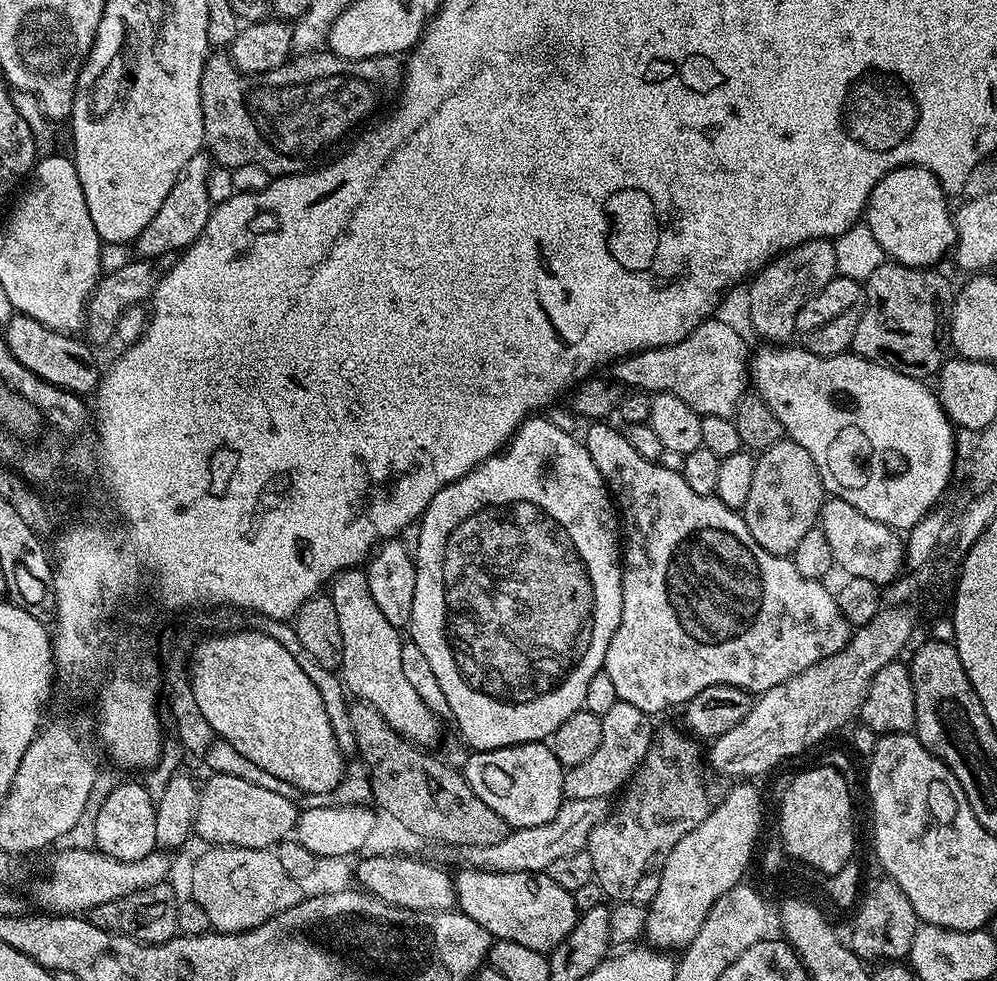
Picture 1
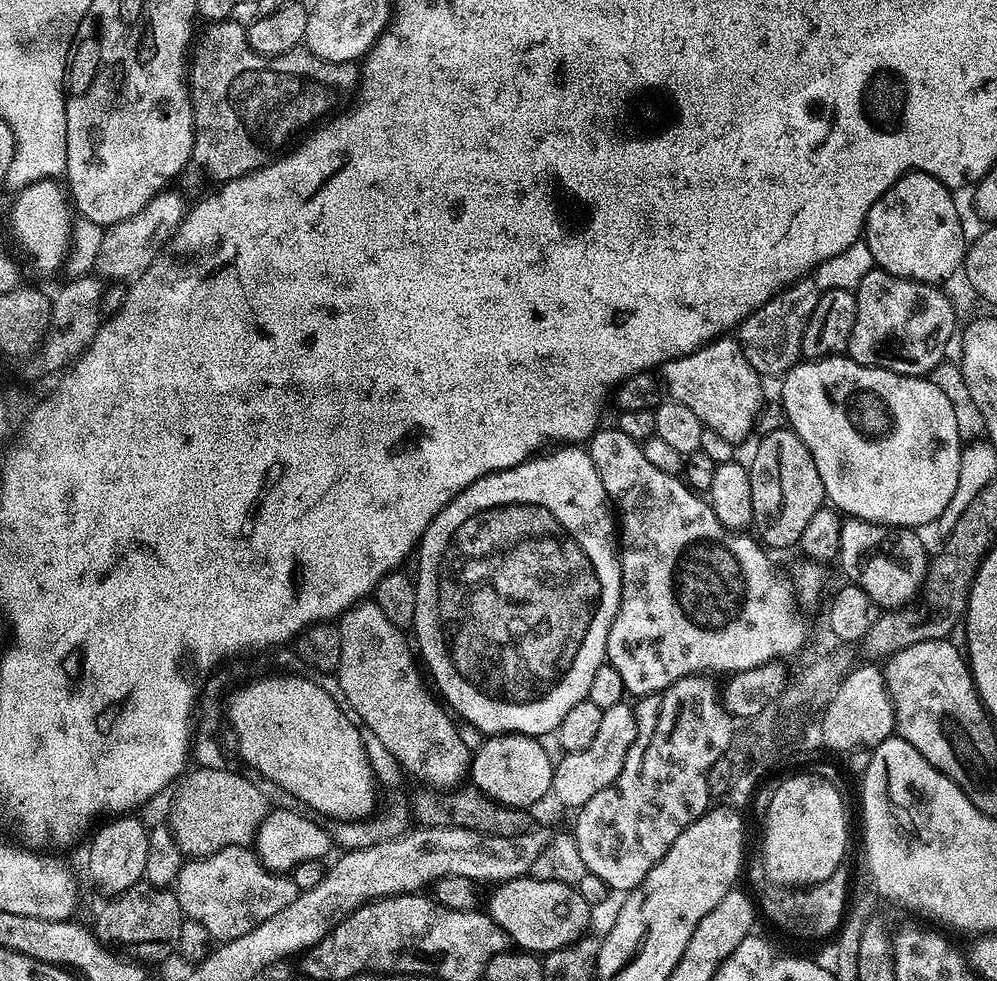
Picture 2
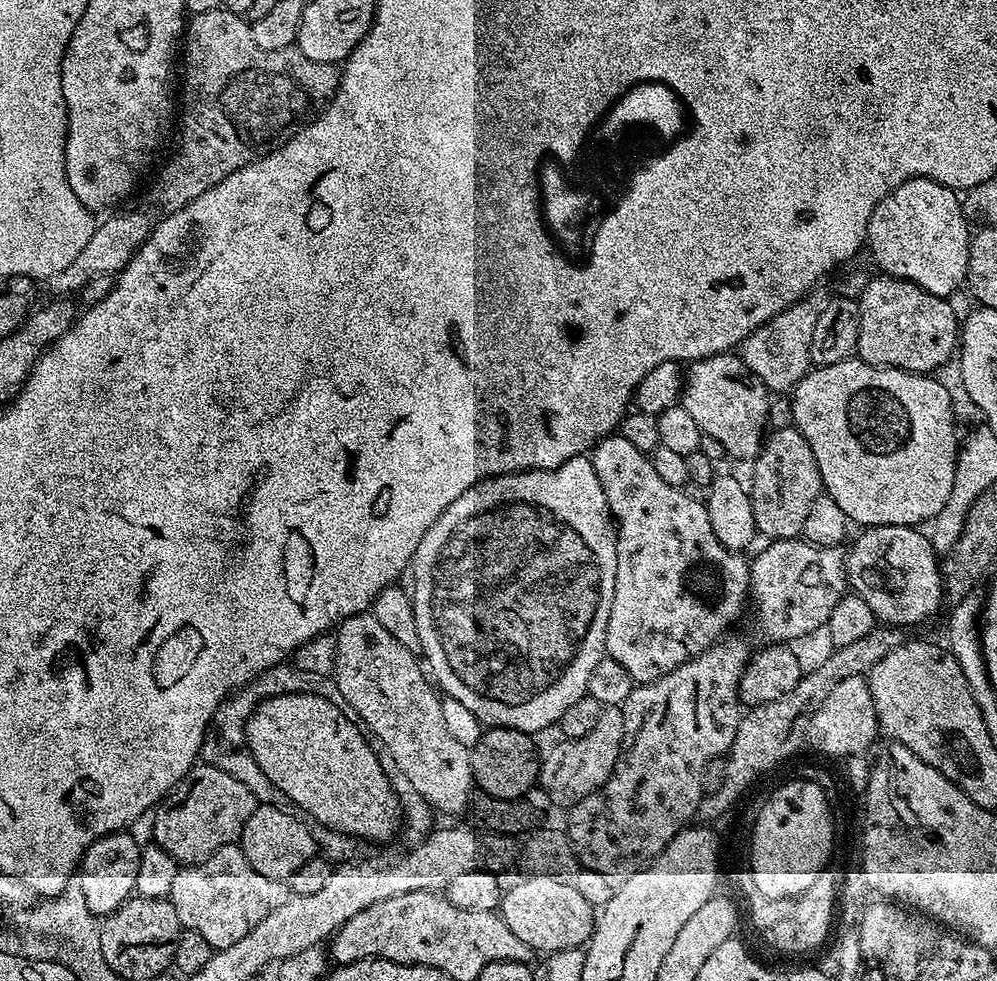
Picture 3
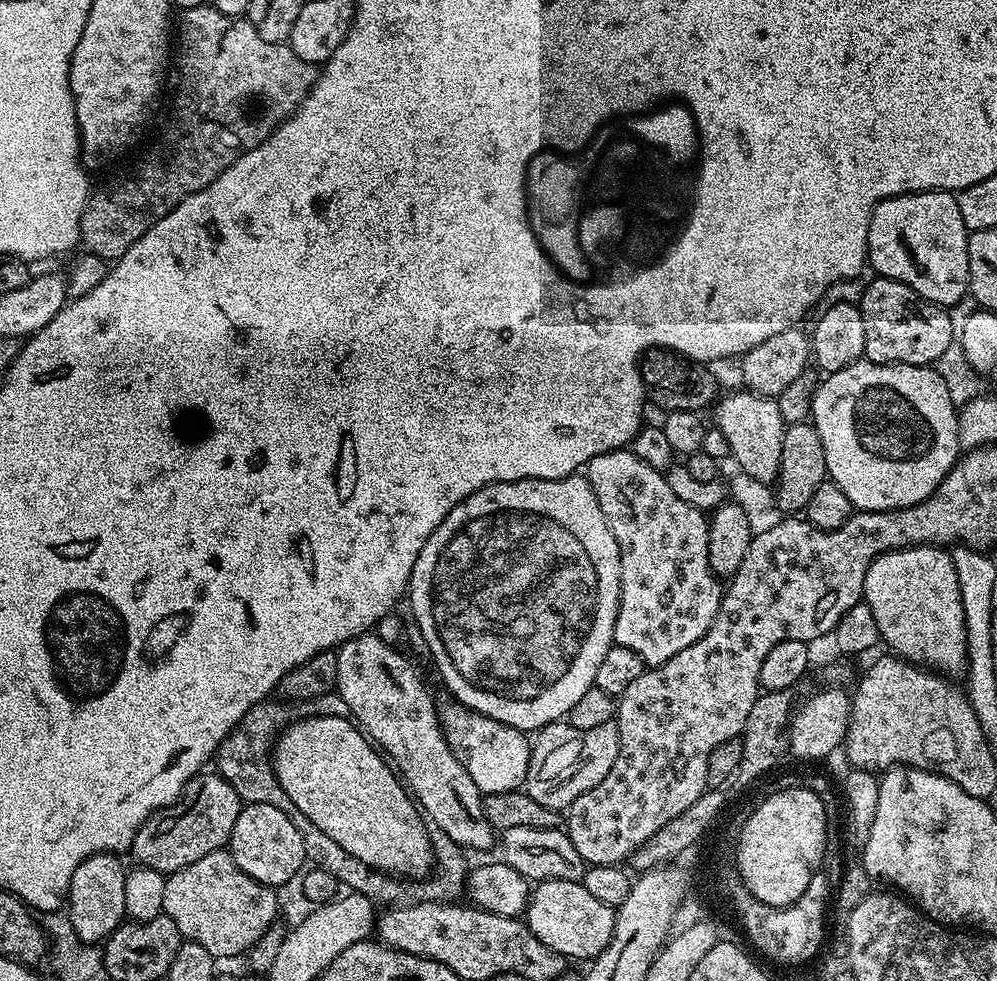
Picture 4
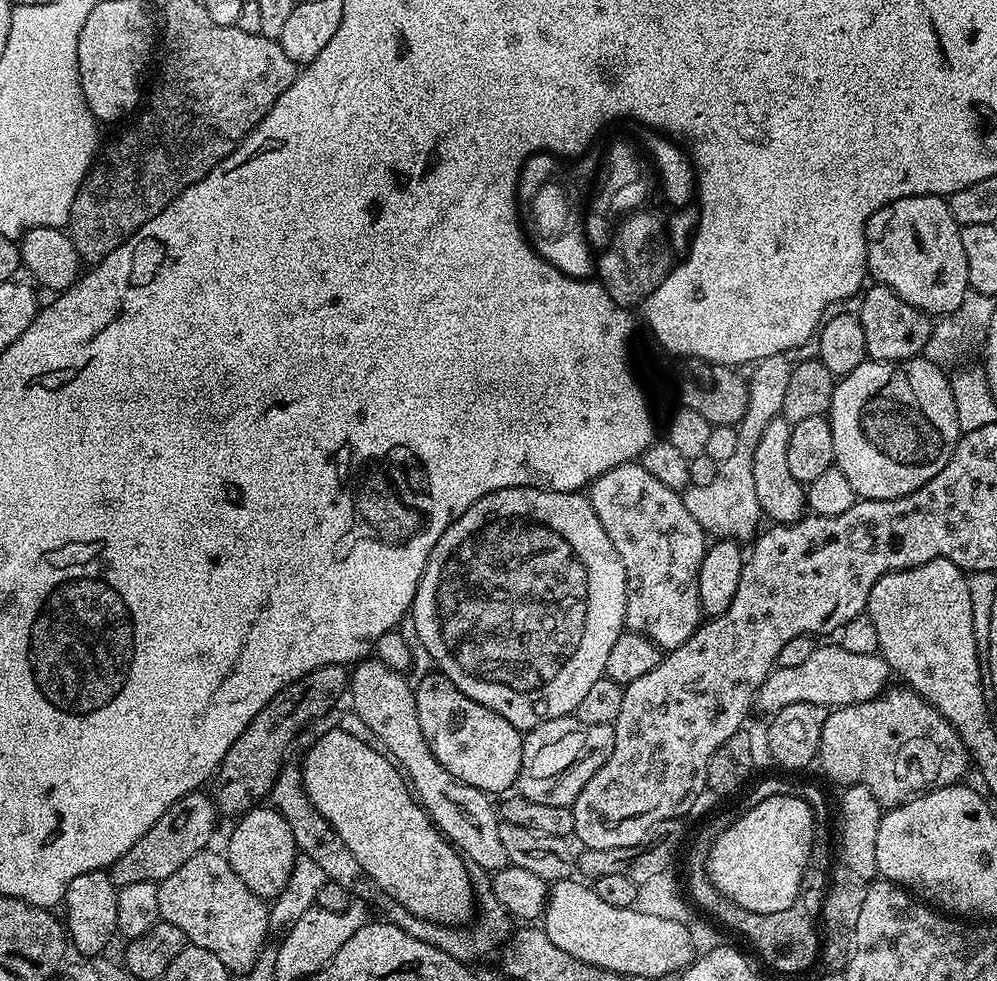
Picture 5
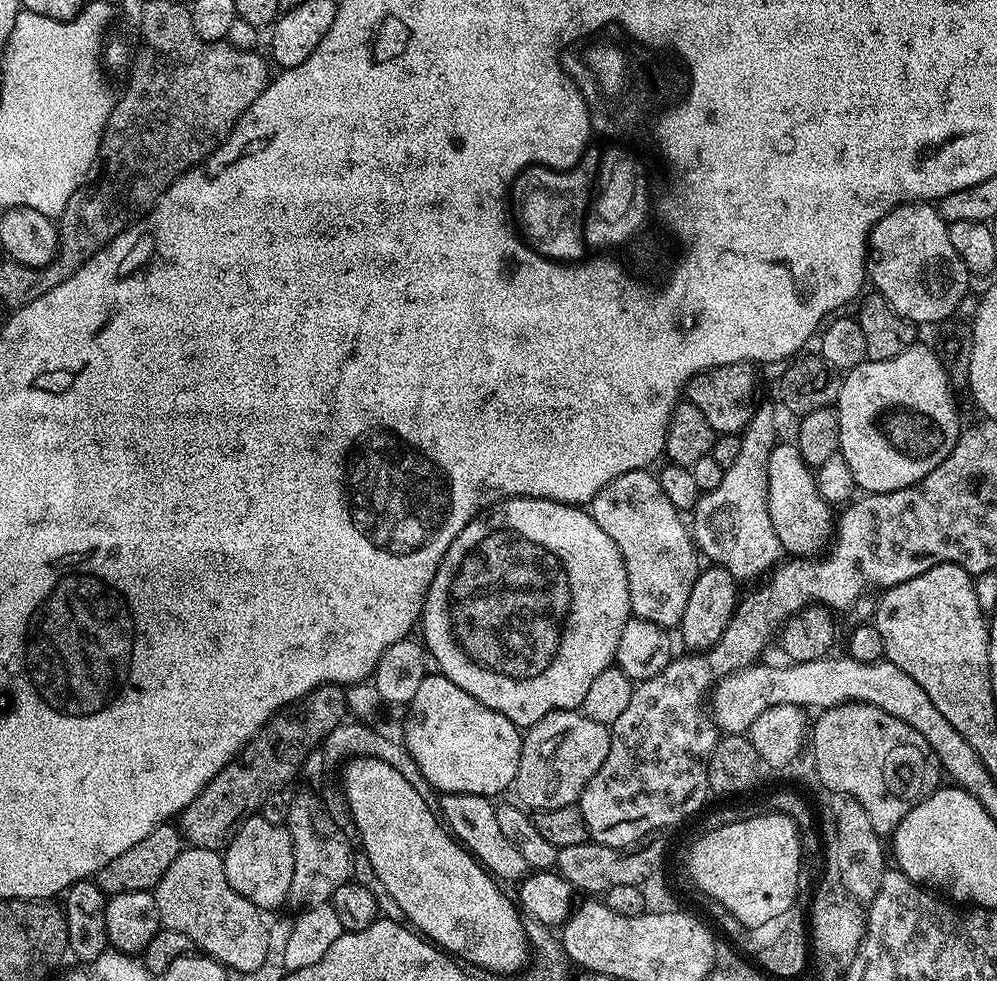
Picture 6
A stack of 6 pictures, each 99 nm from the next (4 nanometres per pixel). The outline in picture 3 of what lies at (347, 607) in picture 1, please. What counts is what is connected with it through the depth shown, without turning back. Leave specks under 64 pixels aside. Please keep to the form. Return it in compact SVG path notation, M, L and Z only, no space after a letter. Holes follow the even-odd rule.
M371 611L346 618L335 629L334 635L334 679L338 690L342 690L345 705L356 711L355 719L362 722L374 740L376 735L375 743L381 749L384 747L386 755L402 774L406 774L406 778L410 778L414 790L426 798L432 809L448 816L458 815L463 808L465 811L474 795L472 754L469 745L464 745L452 733L448 716L436 697L437 689L426 675L417 653L406 650L398 638L393 638L379 624Z

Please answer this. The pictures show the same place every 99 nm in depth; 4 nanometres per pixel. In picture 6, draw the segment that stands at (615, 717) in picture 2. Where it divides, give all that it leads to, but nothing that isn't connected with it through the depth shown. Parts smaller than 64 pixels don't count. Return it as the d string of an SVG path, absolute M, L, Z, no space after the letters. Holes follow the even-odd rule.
M561 710L543 716L523 733L520 742L520 761L514 785L514 792L520 795L519 803L528 810L558 810L558 806L576 804L590 778L598 774L598 766L606 762L611 737L609 725L594 722L580 710Z

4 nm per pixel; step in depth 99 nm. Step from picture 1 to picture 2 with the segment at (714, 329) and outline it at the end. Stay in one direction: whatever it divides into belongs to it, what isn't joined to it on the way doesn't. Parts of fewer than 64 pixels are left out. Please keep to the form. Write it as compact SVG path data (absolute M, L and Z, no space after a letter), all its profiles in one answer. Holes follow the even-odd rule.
M739 339L712 340L702 345L697 352L691 352L677 360L668 360L662 366L663 372L662 384L666 392L668 387L667 395L690 406L690 410L698 414L705 428L714 430L714 434L722 434L722 438L735 445L739 445L740 440L746 439L748 435L753 435L756 416L766 397L764 388L760 385L762 377L754 370L754 366L750 366Z

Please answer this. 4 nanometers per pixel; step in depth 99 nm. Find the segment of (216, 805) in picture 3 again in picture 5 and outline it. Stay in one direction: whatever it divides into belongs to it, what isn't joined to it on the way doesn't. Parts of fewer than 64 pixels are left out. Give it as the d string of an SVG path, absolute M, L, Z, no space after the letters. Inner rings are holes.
M197 790L172 803L170 810L166 810L166 814L162 814L162 818L158 818L158 822L154 822L154 826L150 826L150 830L146 830L138 842L134 842L134 846L130 846L122 858L112 863L110 875L117 889L130 886L133 882L159 885L160 881L170 878L174 870L190 862L194 854L205 851L211 845L208 843L216 832L218 813L211 795L204 793L203 796L202 793Z

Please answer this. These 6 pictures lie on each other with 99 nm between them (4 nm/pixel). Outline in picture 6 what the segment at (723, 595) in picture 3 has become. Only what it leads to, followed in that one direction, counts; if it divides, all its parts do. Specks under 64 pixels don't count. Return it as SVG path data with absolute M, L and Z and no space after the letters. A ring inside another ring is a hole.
M651 471L627 472L614 482L610 482L590 501L590 511L594 522L606 530L609 538L616 543L624 559L628 575L628 593L632 603L631 611L641 620L654 622L660 628L672 630L679 625L682 614L686 610L686 601L690 598L690 590L694 590L694 582L702 571L702 564L696 561L698 549L689 525L682 521L682 514L674 506L670 506L670 498L662 494L662 486Z

